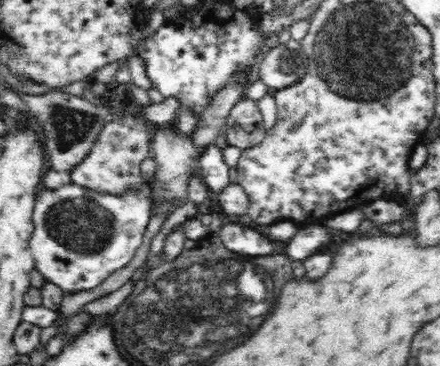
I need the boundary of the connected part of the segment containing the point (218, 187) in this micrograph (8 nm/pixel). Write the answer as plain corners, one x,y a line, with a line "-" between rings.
217,145
207,146
199,154
198,166
201,166
202,176
205,178
207,188
219,194
223,188
227,188
229,182
229,166
223,160
223,153

